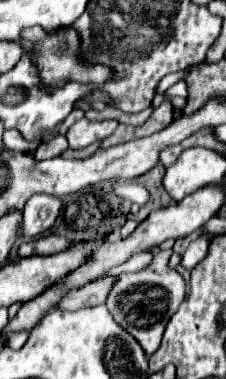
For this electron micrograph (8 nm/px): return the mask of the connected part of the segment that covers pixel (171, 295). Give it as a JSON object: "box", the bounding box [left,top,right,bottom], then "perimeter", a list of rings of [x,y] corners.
{"box":[106,249,186,357],"perimeter":[[[172,249],[156,251],[152,263],[146,269],[136,273],[122,273],[106,297],[106,307],[114,321],[120,323],[120,327],[124,327],[124,331],[128,331],[132,337],[136,337],[148,357],[158,349],[168,319],[186,297],[186,283],[182,275],[168,267],[172,254]]]}

